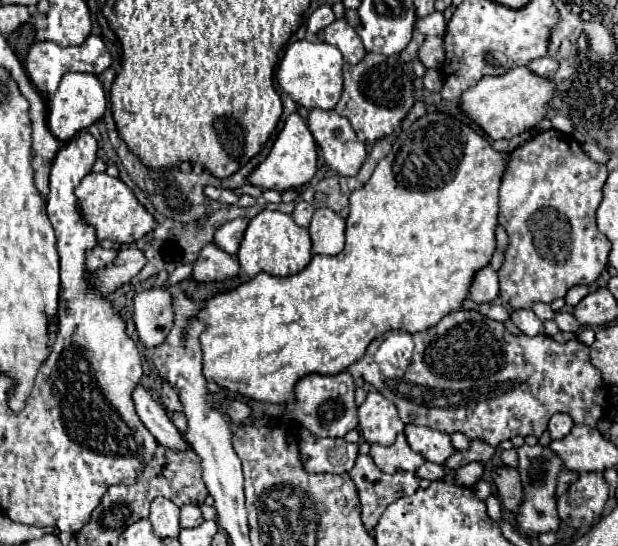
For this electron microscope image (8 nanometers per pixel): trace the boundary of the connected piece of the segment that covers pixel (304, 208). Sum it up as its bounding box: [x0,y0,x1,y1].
[293,200,315,228]

